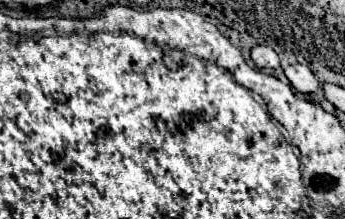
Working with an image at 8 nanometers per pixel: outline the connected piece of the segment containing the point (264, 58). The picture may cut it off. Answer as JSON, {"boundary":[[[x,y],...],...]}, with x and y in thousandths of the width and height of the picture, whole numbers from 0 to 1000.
{"boundary":[[[736,210],[730,219],[730,274],[748,311],[765,311],[765,320],[800,320],[812,311],[812,265],[800,256],[800,237],[777,210]]]}

